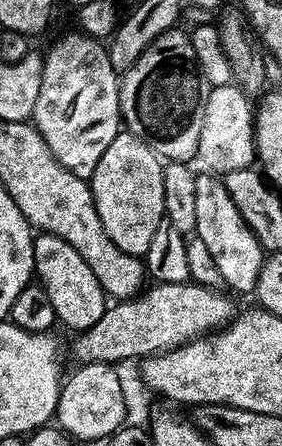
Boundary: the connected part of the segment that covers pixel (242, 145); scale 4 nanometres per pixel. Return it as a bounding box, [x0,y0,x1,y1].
[197,83,257,175]

